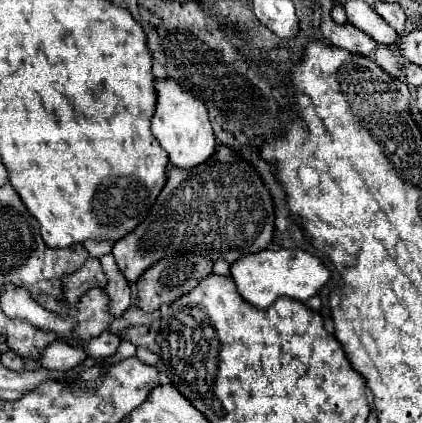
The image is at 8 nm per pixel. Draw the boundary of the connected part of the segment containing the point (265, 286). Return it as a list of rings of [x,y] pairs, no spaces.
[[[262,250],[258,254],[250,254],[240,258],[230,266],[232,280],[236,284],[238,294],[256,308],[268,308],[280,296],[288,296],[294,300],[308,300],[314,296],[330,278],[330,272],[320,262],[320,258],[312,256],[304,250]]]

